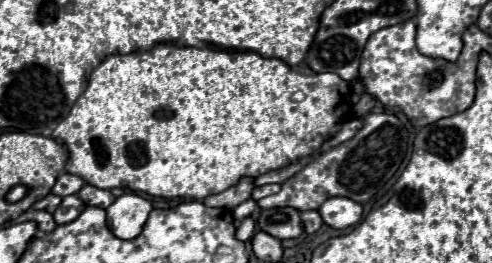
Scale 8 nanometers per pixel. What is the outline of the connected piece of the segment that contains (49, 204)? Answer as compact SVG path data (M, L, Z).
M48 194L48 196L44 196L42 200L38 200L38 202L34 204L34 208L36 208L36 210L46 210L46 212L54 214L56 208L60 206L60 202L62 202L60 196L56 196L56 194Z

